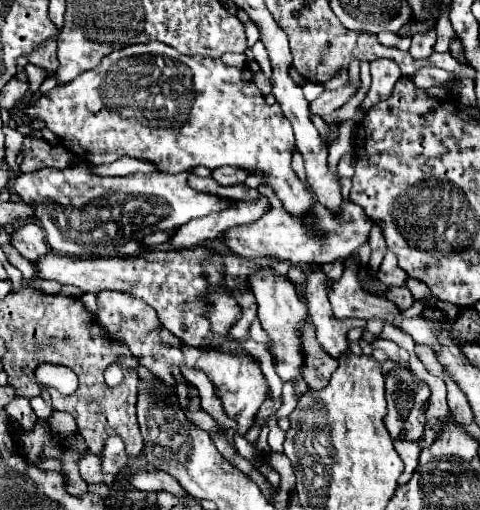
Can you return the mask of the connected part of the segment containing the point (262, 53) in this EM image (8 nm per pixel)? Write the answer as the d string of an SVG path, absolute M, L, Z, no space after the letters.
M258 40L256 44L254 44L254 48L252 48L252 54L254 54L254 58L258 60L258 64L262 66L262 70L264 70L264 74L268 76L268 80L272 78L272 68L270 68L270 58L268 58L268 50L266 50L266 46Z

